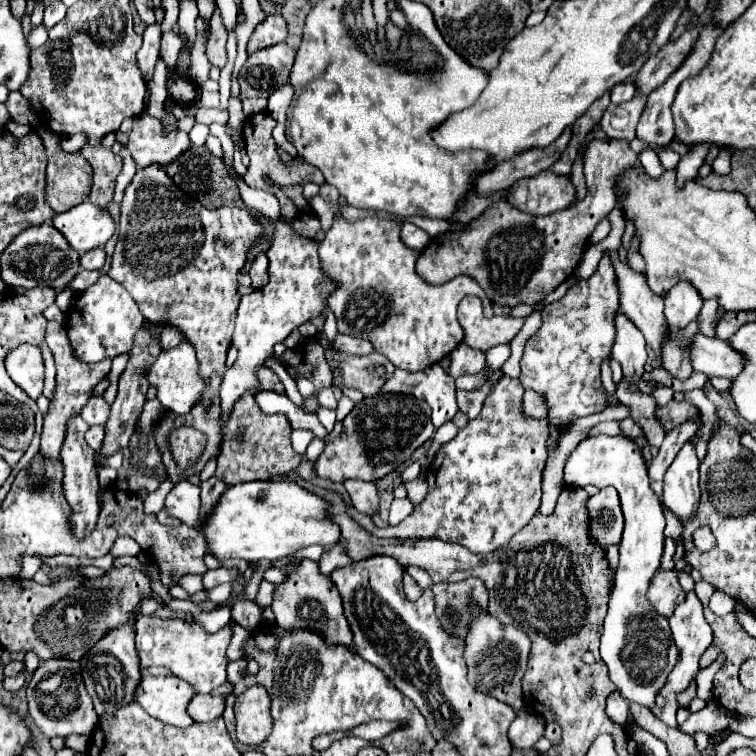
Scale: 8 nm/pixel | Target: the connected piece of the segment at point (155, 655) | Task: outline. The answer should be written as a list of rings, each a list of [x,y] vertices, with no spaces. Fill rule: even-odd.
[[[140,615],[136,619],[136,649],[140,655],[140,665],[144,669],[152,665],[168,667],[176,677],[188,681],[196,693],[212,693],[226,681],[226,649],[232,639],[232,627],[236,621],[230,621],[216,633],[208,633],[196,621],[186,619],[160,619],[152,615]]]

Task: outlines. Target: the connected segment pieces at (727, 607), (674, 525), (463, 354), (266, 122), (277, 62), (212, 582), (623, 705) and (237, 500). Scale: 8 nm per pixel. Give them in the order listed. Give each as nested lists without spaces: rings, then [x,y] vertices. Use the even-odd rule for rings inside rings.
[[[716,589],[714,595],[712,595],[712,599],[710,599],[710,609],[716,615],[726,615],[726,613],[734,611],[734,601],[728,595],[724,595],[724,591]]]
[[[664,509],[664,517],[666,517],[666,531],[664,531],[664,535],[672,537],[674,541],[678,541],[682,537],[680,521],[676,521],[676,517],[672,517],[672,513],[668,513],[668,509]]]
[[[462,343],[450,353],[450,359],[452,359],[452,365],[448,373],[452,377],[478,373],[486,363],[486,355],[480,353],[480,349],[468,349],[468,345],[462,345]]]
[[[266,111],[256,113],[256,115],[252,115],[252,117],[246,119],[242,137],[244,137],[244,143],[246,143],[248,157],[250,157],[250,167],[248,167],[248,173],[246,173],[244,181],[246,181],[250,187],[254,187],[254,189],[264,189],[264,187],[266,187],[266,183],[264,183],[264,179],[262,179],[264,175],[268,175],[274,183],[280,183],[280,185],[288,185],[288,183],[308,183],[308,181],[316,181],[318,185],[322,185],[322,183],[324,183],[324,177],[322,177],[322,173],[320,173],[316,167],[304,163],[304,173],[298,173],[298,167],[300,167],[298,161],[294,161],[290,167],[286,167],[286,165],[278,159],[278,155],[276,155],[276,143],[274,143],[274,139],[272,139],[272,129],[274,129],[274,127],[276,127],[276,121],[274,121],[274,119],[270,117],[270,113],[266,113]]]
[[[286,43],[272,45],[252,53],[240,69],[240,99],[270,97],[274,89],[290,81],[290,69],[296,49]]]
[[[208,569],[204,575],[202,575],[202,581],[204,581],[204,587],[210,589],[210,587],[216,587],[220,583],[230,583],[238,577],[238,569]]]
[[[612,691],[612,695],[608,695],[608,699],[606,699],[606,713],[614,723],[626,725],[628,717],[630,717],[628,701],[624,701],[624,697],[620,697],[618,691]]]
[[[290,479],[236,483],[224,491],[212,517],[204,519],[202,533],[206,535],[208,551],[218,559],[234,557],[248,563],[260,559],[278,561],[310,545],[334,547],[340,541],[340,527],[330,519],[330,509],[330,501]]]

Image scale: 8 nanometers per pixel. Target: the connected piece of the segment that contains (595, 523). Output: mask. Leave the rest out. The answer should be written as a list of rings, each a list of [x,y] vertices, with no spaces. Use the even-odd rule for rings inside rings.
[[[604,487],[598,495],[588,499],[590,511],[590,535],[592,539],[602,545],[618,545],[622,537],[622,509],[620,499],[614,487]]]

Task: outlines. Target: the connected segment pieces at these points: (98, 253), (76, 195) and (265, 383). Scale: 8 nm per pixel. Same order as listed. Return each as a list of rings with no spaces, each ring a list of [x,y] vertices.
[[[100,247],[100,249],[90,249],[88,253],[84,253],[84,255],[80,257],[80,265],[82,265],[84,269],[102,269],[104,263],[106,263],[106,251],[104,251],[104,247]]]
[[[38,127],[36,133],[40,135],[40,139],[44,141],[46,147],[46,155],[48,155],[48,169],[46,169],[46,201],[48,205],[56,211],[56,213],[64,213],[68,209],[72,209],[74,205],[82,203],[92,187],[92,167],[88,165],[88,161],[84,161],[84,157],[80,157],[78,153],[66,153],[60,147],[60,137],[58,135],[48,135],[46,127]]]
[[[262,365],[258,369],[258,379],[262,383],[262,389],[272,389],[276,393],[284,393],[284,385],[282,385],[282,381],[278,379],[278,375],[272,369],[268,369],[268,367]]]

